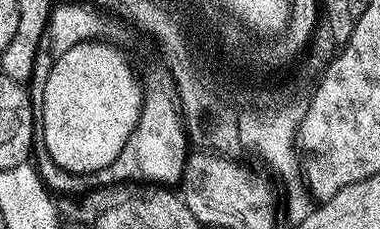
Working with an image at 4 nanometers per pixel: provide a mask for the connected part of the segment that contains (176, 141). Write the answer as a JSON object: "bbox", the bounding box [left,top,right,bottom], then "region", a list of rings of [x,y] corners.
{"bbox":[32,65,188,195],"region":[[[165,65],[160,69],[154,69],[154,73],[150,73],[150,101],[142,98],[142,114],[138,117],[138,126],[133,129],[132,135],[128,137],[128,141],[124,143],[124,147],[120,151],[120,155],[116,155],[116,159],[112,159],[112,163],[108,167],[101,168],[100,171],[96,171],[95,173],[63,173],[57,167],[56,163],[52,158],[48,155],[48,143],[44,143],[41,139],[35,140],[34,143],[34,152],[32,154],[33,164],[36,166],[38,175],[42,179],[42,184],[46,186],[47,189],[53,191],[58,195],[83,195],[89,192],[91,189],[96,189],[102,186],[113,187],[117,185],[125,184],[124,181],[130,181],[135,177],[138,181],[154,181],[150,183],[157,183],[162,187],[174,187],[181,182],[182,172],[184,171],[184,167],[186,166],[186,159],[188,156],[188,148],[186,149],[186,145],[188,146],[188,136],[186,132],[186,126],[183,124],[183,116],[179,110],[179,102],[178,102],[178,93],[176,83],[173,81],[172,75],[166,70]]]}

